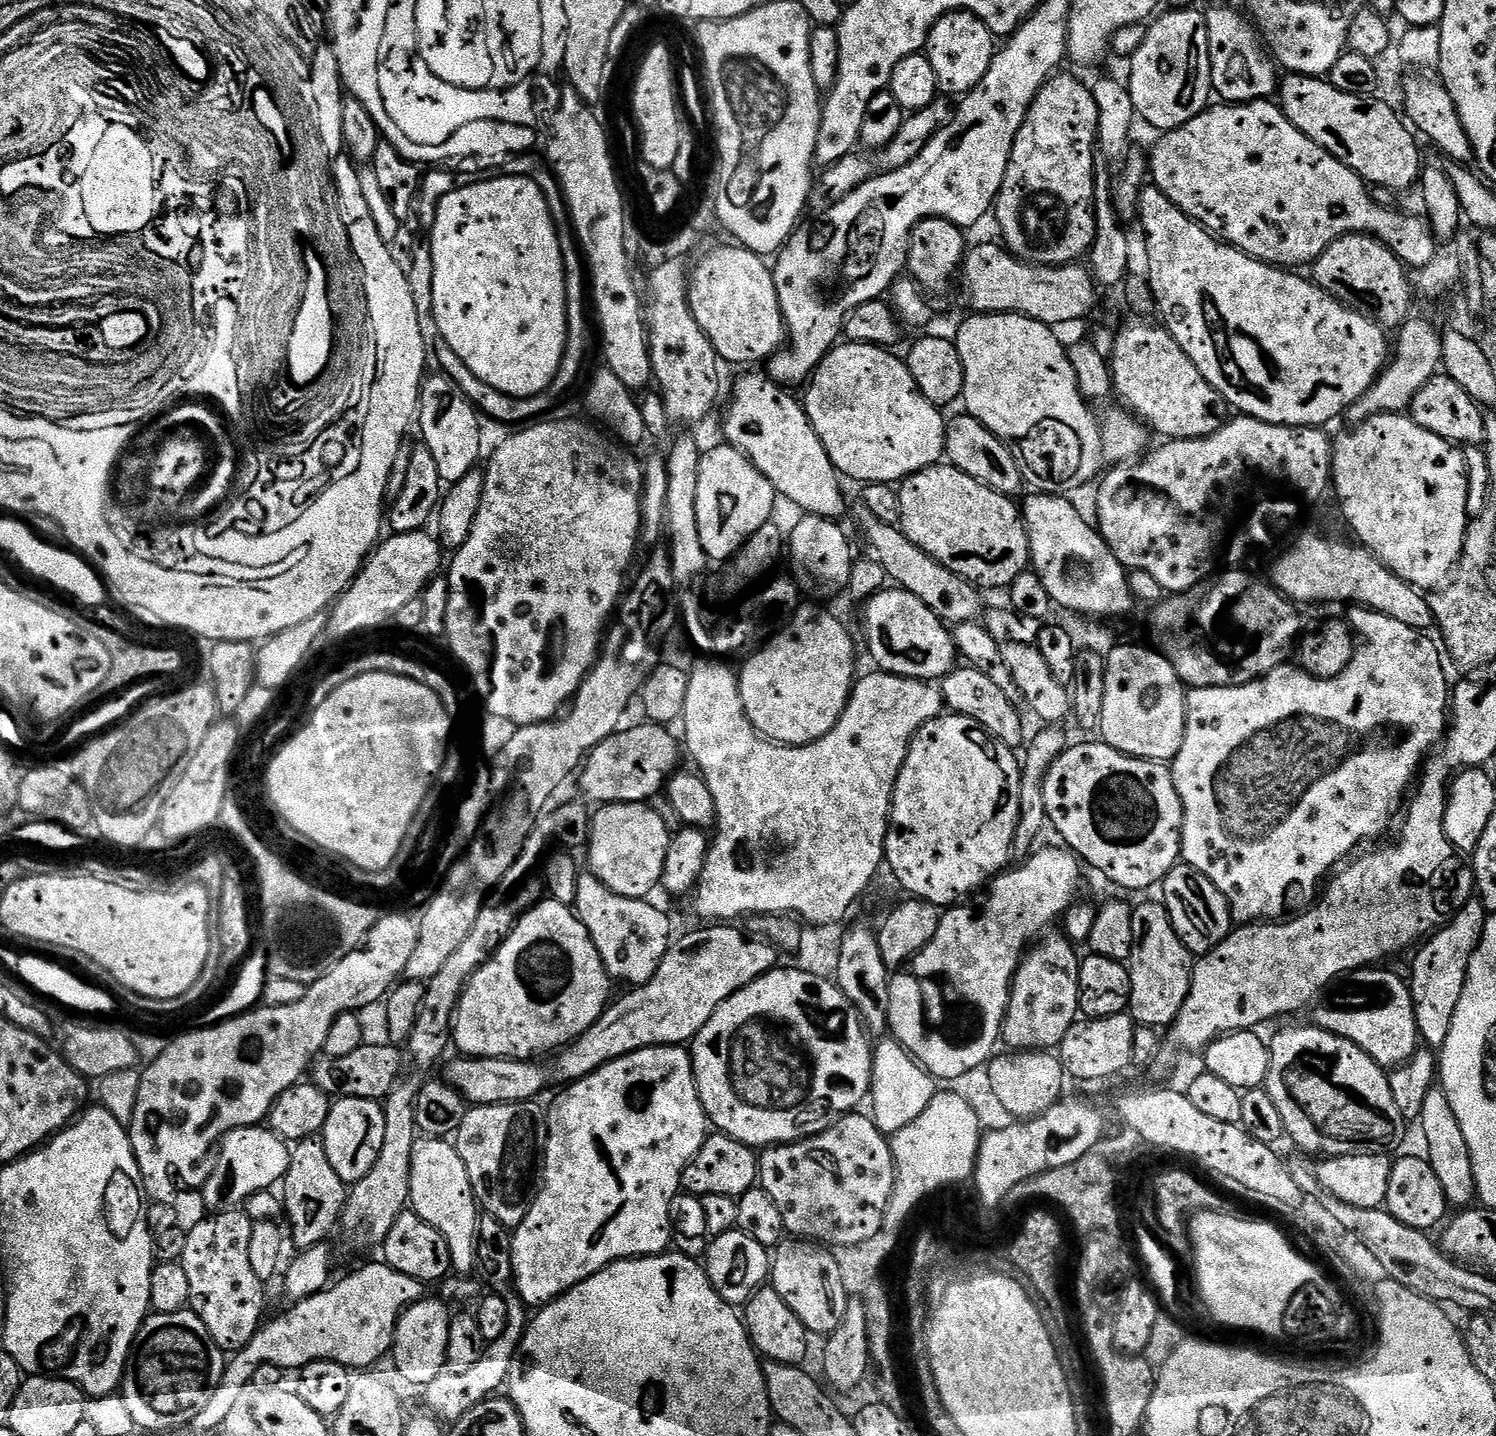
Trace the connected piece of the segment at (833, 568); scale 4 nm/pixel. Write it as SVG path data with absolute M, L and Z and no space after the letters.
M804 514L786 536L786 552L792 555L791 575L805 593L812 596L836 596L843 593L850 582L850 570L854 563L848 536L835 520Z

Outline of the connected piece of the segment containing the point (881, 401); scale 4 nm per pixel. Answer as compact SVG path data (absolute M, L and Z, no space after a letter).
M851 342L837 343L832 351L827 352L822 358L822 362L816 367L816 371L812 373L807 381L806 389L808 393L802 396L804 405L804 413L808 415L808 420L814 426L814 430L818 434L818 438L822 442L822 446L826 450L826 454L830 458L830 462L835 466L837 473L841 477L849 476L852 480L861 480L861 485L869 484L891 484L912 476L918 470L926 470L931 464L941 463L942 457L945 455L944 450L944 429L946 427L946 416L941 409L935 408L925 396L920 393L918 386L914 382L914 374L910 374L907 363L903 359L900 360L895 356L895 351L889 350L887 347L879 344L854 344Z

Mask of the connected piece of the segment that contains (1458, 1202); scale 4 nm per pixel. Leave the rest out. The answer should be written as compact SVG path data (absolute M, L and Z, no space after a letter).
M1434 1086L1426 1094L1418 1127L1424 1135L1424 1144L1428 1150L1426 1159L1430 1162L1434 1174L1437 1175L1438 1182L1442 1184L1449 1205L1454 1208L1467 1207L1475 1197L1473 1162L1466 1144L1466 1137L1462 1135L1462 1126L1458 1126L1458 1118L1454 1118L1454 1110L1450 1110L1450 1102L1446 1102L1443 1088Z

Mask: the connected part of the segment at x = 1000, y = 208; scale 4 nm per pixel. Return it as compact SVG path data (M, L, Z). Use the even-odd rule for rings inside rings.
M1053 75L1052 79L1047 80L1038 90L1038 94L1034 98L1032 105L1028 107L1028 113L1018 130L1016 141L1012 147L1010 162L1006 170L1006 178L1002 182L1000 193L996 195L996 203L994 205L996 224L1000 227L1001 234L1004 235L1004 240L1002 239L1003 247L1007 248L1012 255L1026 261L1028 264L1070 264L1079 261L1081 258L1089 255L1096 238L1096 215L1093 212L1093 204L1095 202L1094 154L1092 151L1098 144L1098 108L1095 106L1091 87L1087 83L1085 85L1079 84L1072 76L1060 75Z

